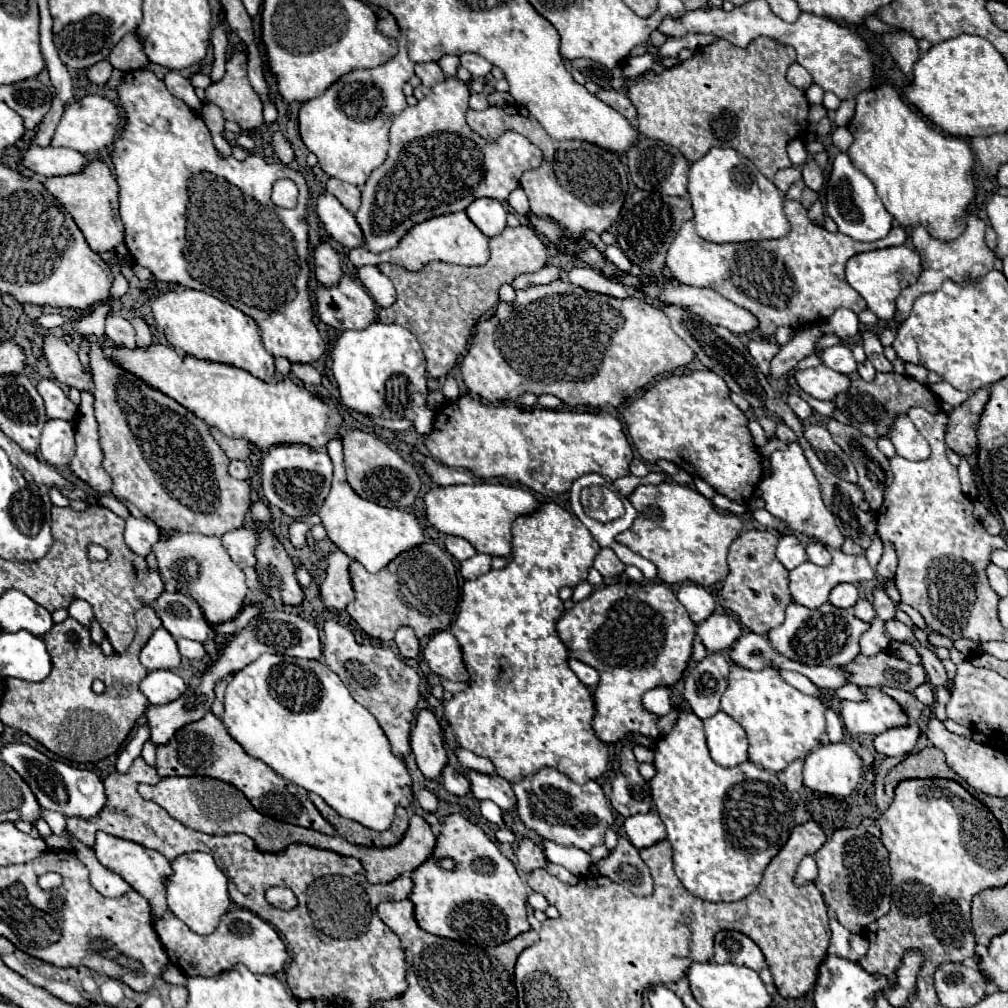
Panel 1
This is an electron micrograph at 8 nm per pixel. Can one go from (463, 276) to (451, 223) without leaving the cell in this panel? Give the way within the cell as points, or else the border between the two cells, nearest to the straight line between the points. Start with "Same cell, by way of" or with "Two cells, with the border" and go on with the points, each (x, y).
Two cells, with the border (379, 265), (383, 263), (397, 264), (412, 272), (423, 270), (426, 264), (435, 261), (469, 267), (484, 266), (490, 259), (489, 241), (491, 239)

